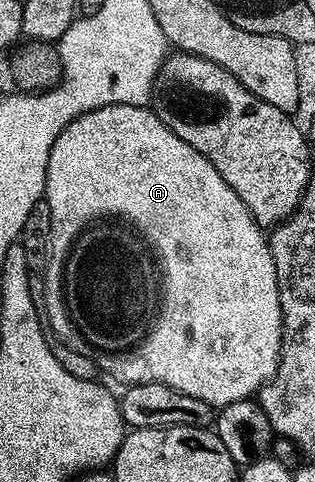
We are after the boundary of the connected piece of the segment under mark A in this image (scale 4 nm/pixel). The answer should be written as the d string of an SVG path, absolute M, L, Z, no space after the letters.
M115 103L114 105L99 107L90 113L80 115L74 121L70 121L70 125L66 125L66 129L62 129L62 133L58 135L58 141L54 141L54 145L50 149L50 165L46 167L46 189L44 190L43 202L50 205L52 228L50 229L50 253L46 257L42 276L42 282L44 282L42 311L46 318L47 330L51 334L57 335L64 344L70 345L70 349L78 349L78 353L86 353L87 355L92 355L94 351L93 347L84 340L84 336L76 330L76 325L68 313L68 304L64 302L64 260L68 258L68 252L71 251L72 244L76 242L81 231L89 225L103 220L100 219L103 215L121 215L124 218L121 220L134 225L135 230L147 240L151 250L157 255L162 274L162 298L158 303L156 321L152 324L148 336L129 351L97 350L94 358L98 369L105 376L109 375L114 382L120 383L119 385L129 387L143 383L170 385L170 389L190 393L190 397L198 397L198 401L206 401L214 409L225 407L234 401L253 398L264 384L271 381L278 369L284 326L282 325L282 305L278 297L278 273L274 269L274 257L268 244L269 236L266 234L265 228L256 224L250 209L246 209L246 205L242 205L242 197L238 197L238 193L234 193L234 189L230 189L230 185L226 185L226 181L222 181L222 173L218 173L218 169L214 169L214 165L210 165L210 161L206 161L206 157L202 157L202 153L198 153L198 149L186 145L186 141L182 141L182 137L178 137L178 133L170 130L158 118L155 110L148 107Z

